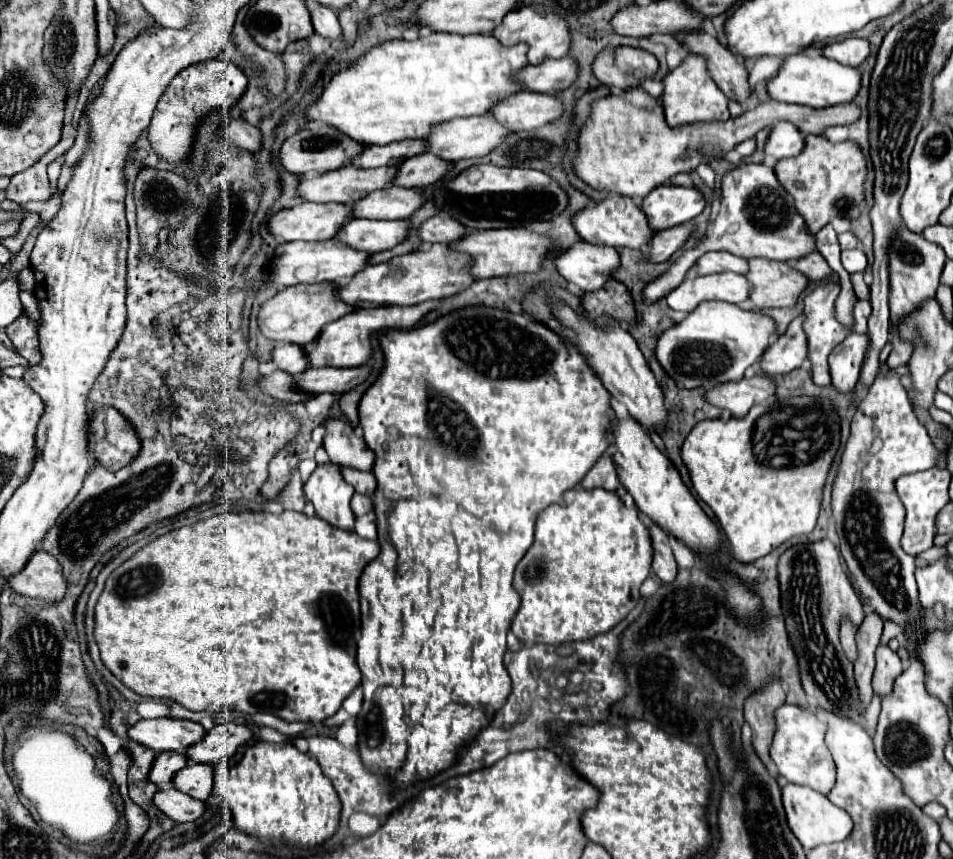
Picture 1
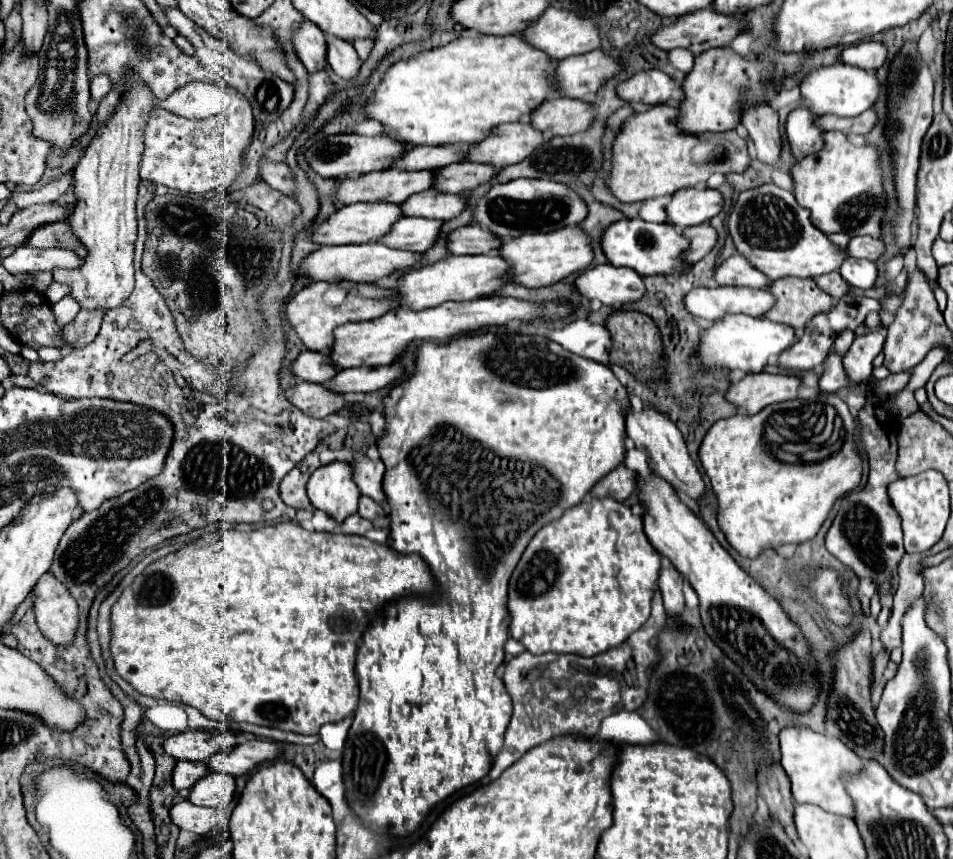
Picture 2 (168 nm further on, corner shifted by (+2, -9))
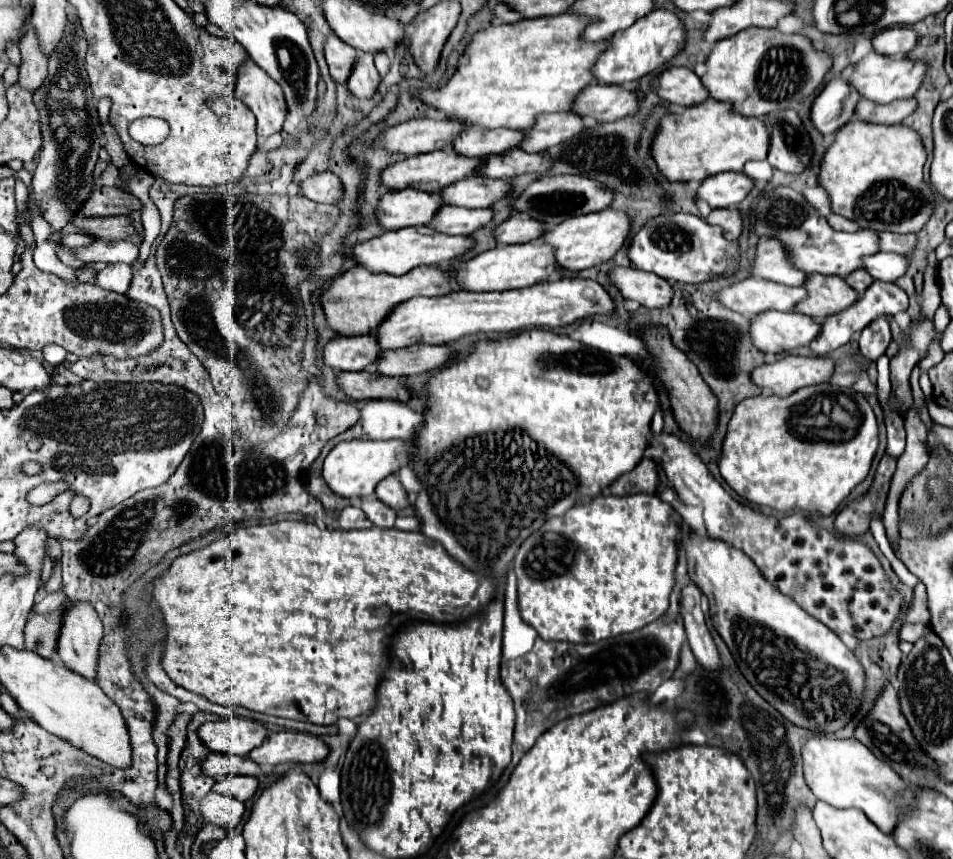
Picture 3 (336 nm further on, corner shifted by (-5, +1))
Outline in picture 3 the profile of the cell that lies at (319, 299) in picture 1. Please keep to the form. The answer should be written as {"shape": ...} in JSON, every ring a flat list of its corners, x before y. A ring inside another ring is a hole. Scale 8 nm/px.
{"shape":[[437,265,415,267,399,277,387,273,369,273,363,267,351,267,333,279,327,291,321,293,319,303,325,311,325,319,331,331,335,331,337,335,367,335,373,325,379,325,379,321,383,321,383,315,387,315,393,305,411,297,433,297,449,291,453,289,451,285,447,285,447,273]]}

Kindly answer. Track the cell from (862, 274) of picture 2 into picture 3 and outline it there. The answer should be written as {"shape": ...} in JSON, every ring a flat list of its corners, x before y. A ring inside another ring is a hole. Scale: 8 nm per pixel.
{"shape":[[875,253,869,257,863,257,863,265,873,279,895,281,905,273,907,259,897,253]]}

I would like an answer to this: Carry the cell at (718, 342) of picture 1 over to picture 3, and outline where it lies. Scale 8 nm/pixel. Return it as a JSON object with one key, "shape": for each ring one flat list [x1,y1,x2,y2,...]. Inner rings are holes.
{"shape":[[763,311,751,319,749,339,763,353,787,353,809,345,821,325,795,311]]}

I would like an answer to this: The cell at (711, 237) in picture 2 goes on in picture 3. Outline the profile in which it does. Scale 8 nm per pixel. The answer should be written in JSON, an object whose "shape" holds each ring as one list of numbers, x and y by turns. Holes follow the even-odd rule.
{"shape":[[723,207,723,209,715,209,711,211,705,221,709,225,717,225,723,229,723,235,725,239,729,241,735,241,741,233,741,227,743,227,743,221,741,221,741,215,739,215,739,209,737,207]]}

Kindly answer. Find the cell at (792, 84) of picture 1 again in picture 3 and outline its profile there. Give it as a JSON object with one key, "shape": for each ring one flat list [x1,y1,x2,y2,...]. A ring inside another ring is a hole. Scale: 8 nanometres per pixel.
{"shape":[[869,53,861,61,857,61,851,69,847,69,847,83,855,87,855,91,873,101,873,103,891,103,895,99,913,97,925,77,925,63,923,61,909,61,905,57,893,59,879,53]]}

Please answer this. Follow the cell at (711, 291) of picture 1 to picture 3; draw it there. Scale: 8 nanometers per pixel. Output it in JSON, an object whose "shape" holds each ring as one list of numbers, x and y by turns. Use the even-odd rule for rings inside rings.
{"shape":[[747,277,717,291,715,299,731,311,753,317,769,309,793,311,793,305,797,305,805,297,805,293,807,291,803,287,787,287,771,283,767,279]]}

